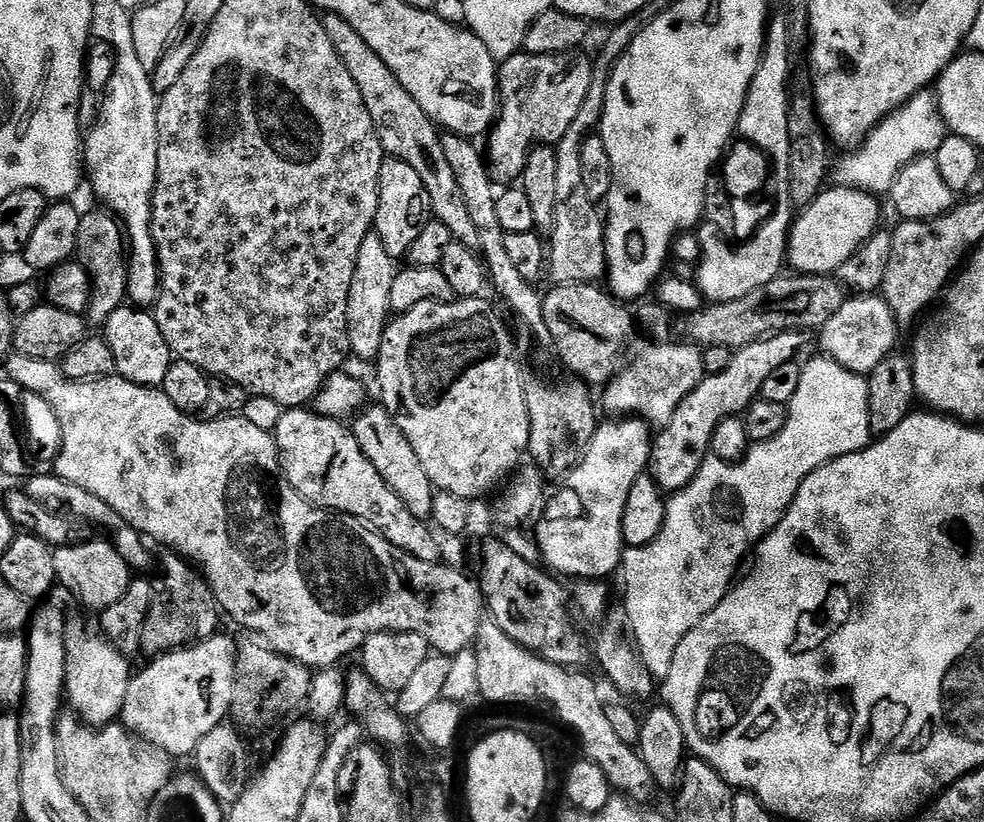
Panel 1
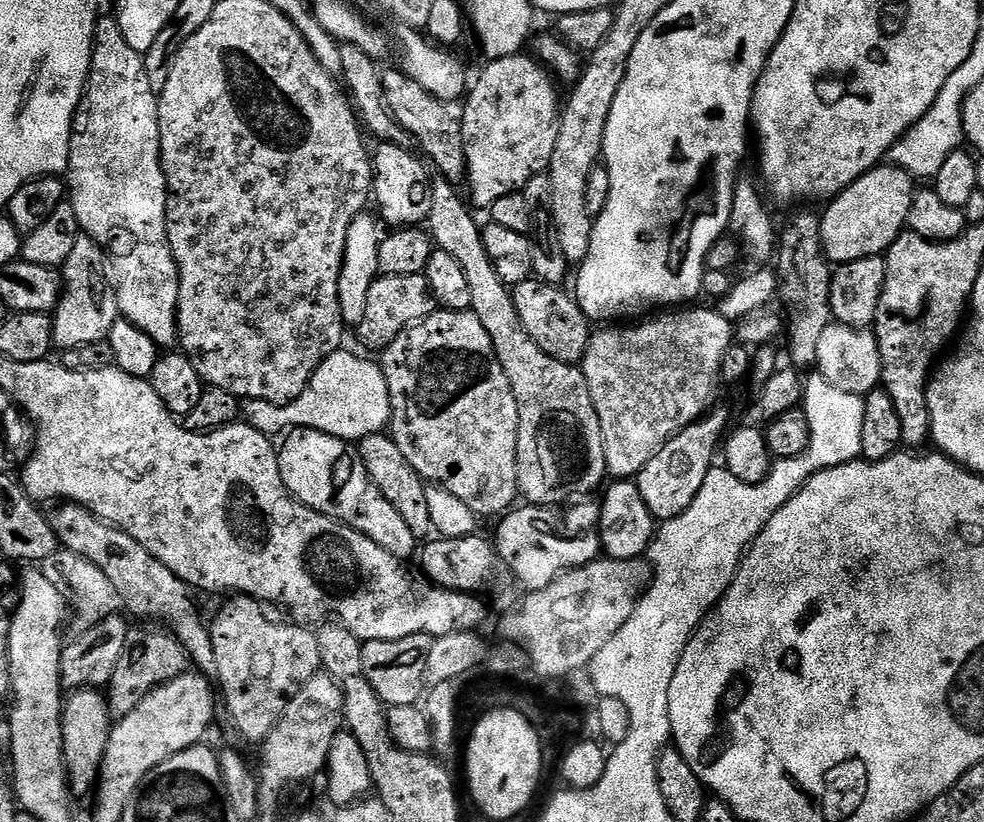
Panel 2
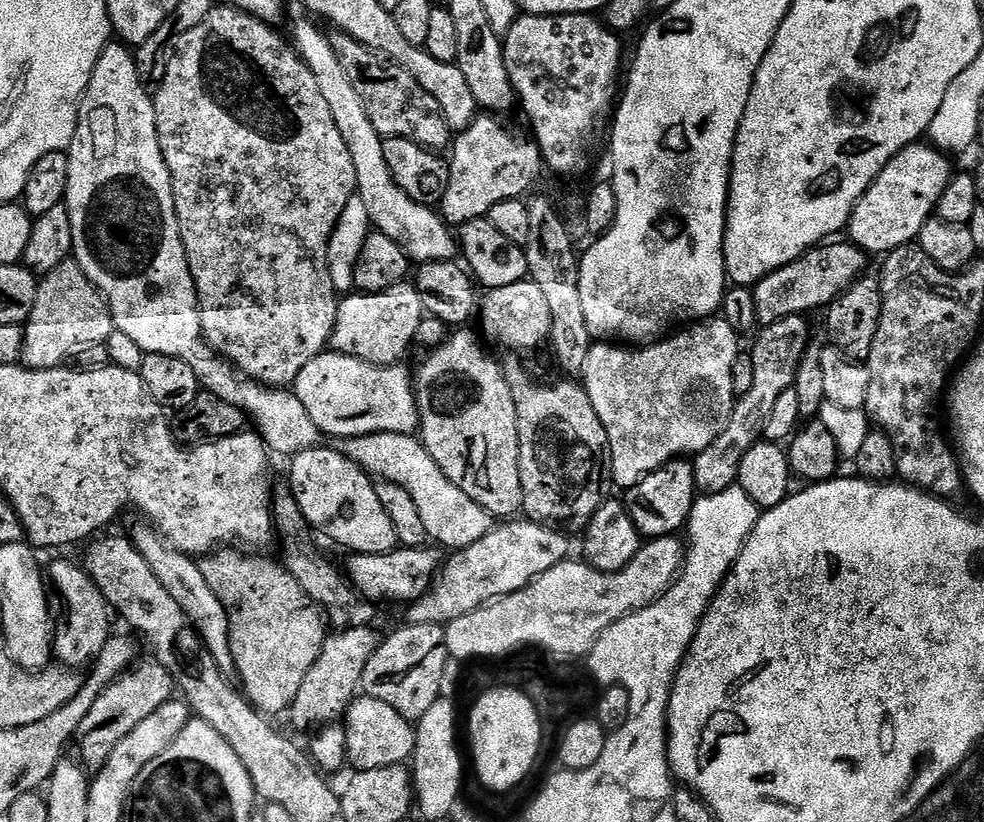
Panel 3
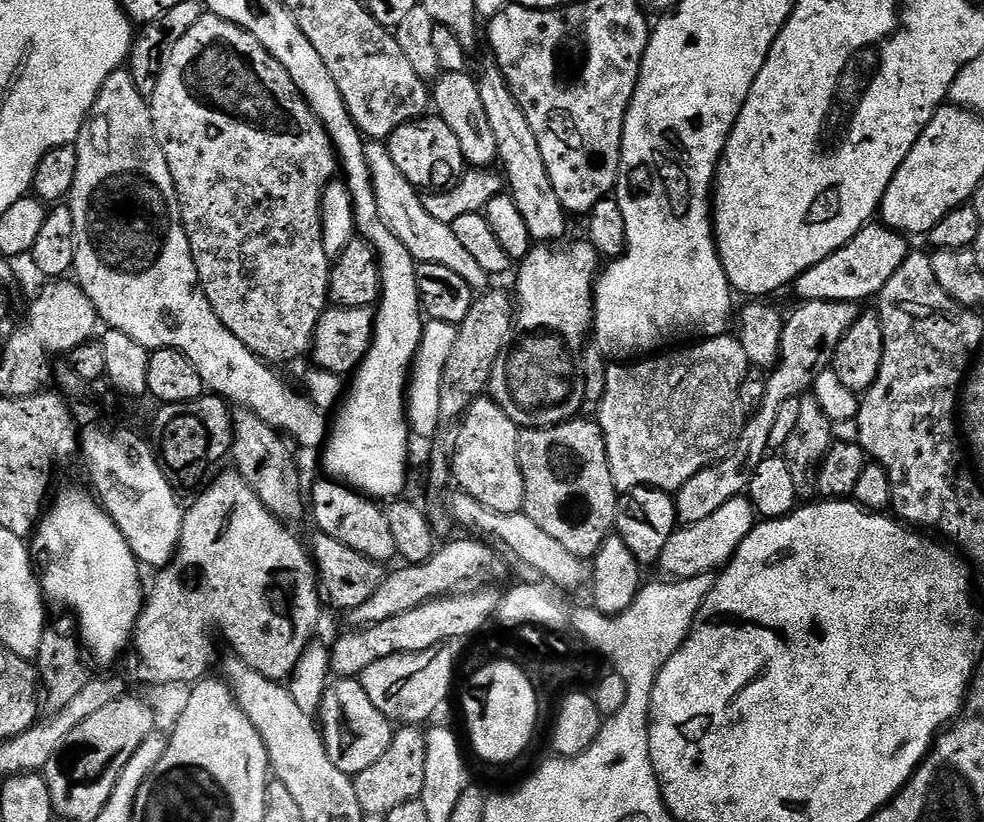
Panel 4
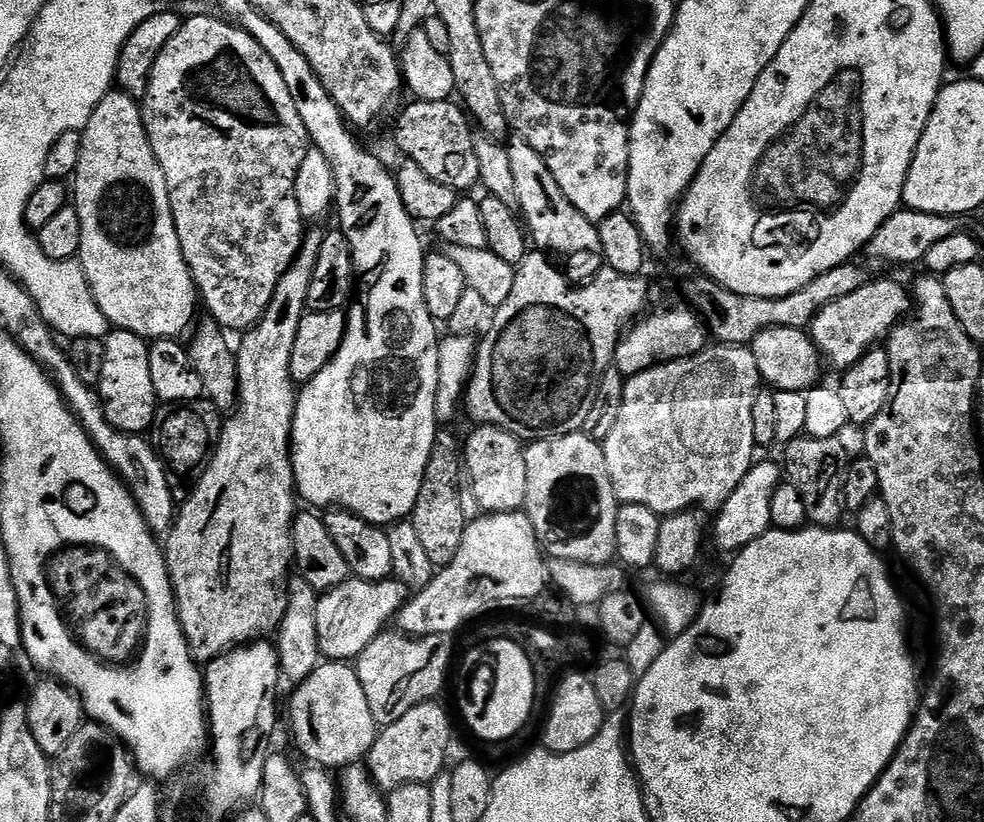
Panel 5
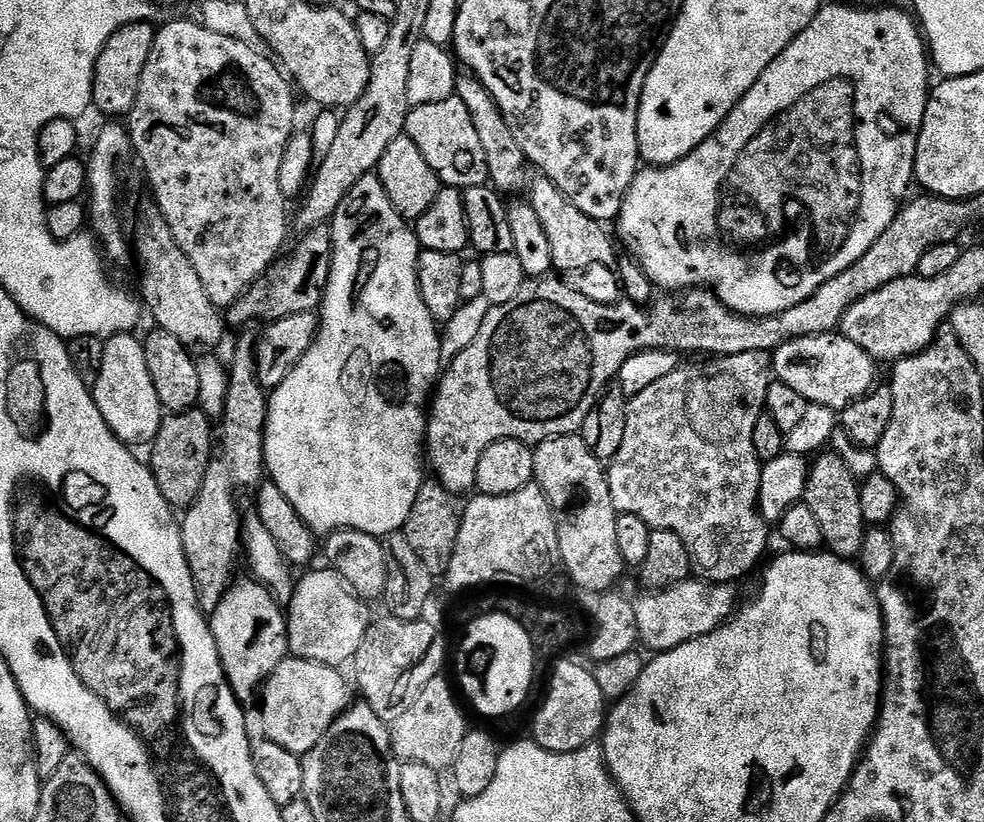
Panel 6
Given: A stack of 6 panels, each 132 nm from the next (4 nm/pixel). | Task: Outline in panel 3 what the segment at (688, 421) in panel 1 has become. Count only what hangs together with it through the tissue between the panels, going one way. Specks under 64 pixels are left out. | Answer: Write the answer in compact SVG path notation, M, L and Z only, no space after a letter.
M687 459L673 460L664 464L656 472L651 472L644 480L639 480L633 488L627 489L626 507L634 526L644 538L668 538L671 532L685 527L692 506L698 499L698 489L694 478L694 467Z

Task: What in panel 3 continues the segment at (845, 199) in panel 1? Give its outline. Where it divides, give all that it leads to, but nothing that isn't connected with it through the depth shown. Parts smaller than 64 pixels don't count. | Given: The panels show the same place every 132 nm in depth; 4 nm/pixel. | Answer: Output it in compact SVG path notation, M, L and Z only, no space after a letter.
M917 142L911 148L904 148L887 166L880 171L878 178L866 190L866 194L856 203L852 218L846 229L851 243L861 248L866 254L881 252L887 254L896 248L907 248L919 237L920 231L933 219L934 213L940 207L940 199L946 186L952 181L954 169L947 155L938 148L933 148L924 142Z

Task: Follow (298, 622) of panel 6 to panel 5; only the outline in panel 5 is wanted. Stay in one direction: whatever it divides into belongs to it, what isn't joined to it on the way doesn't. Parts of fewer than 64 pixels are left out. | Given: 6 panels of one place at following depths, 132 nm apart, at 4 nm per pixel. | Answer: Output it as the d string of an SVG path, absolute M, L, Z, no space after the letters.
M350 578L331 590L323 593L317 602L317 634L320 655L328 662L352 662L356 657L374 642L374 638L380 635L393 623L394 617L406 603L406 589L394 578L386 580L361 580Z

